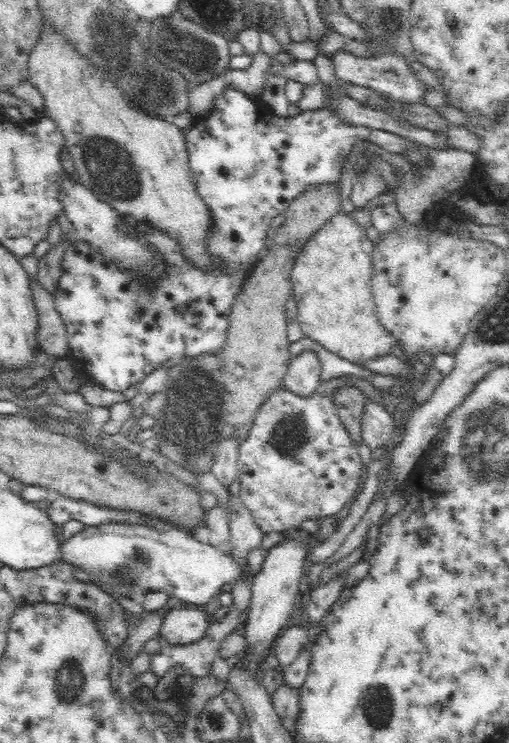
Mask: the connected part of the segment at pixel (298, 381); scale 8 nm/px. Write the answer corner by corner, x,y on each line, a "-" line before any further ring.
302,350
292,359
283,386
302,396
310,395
319,390
321,370
322,364
320,364
318,352
316,350

